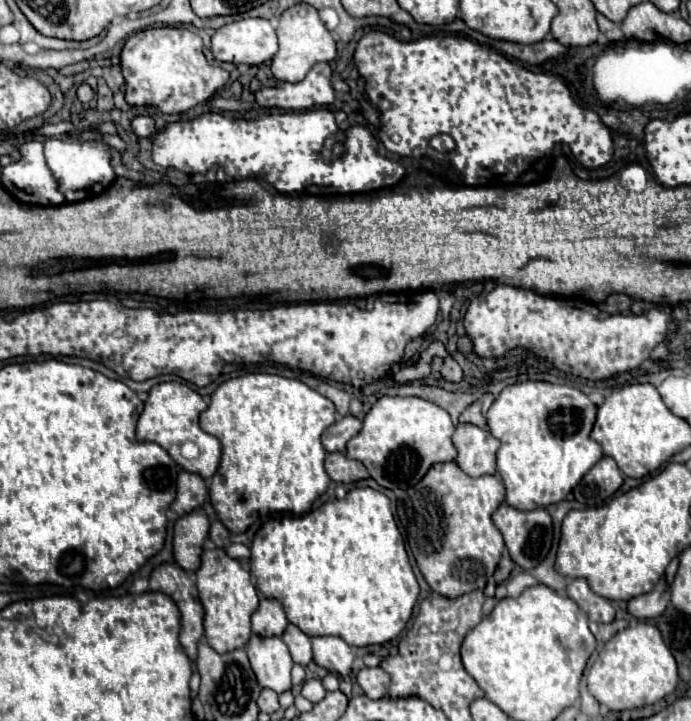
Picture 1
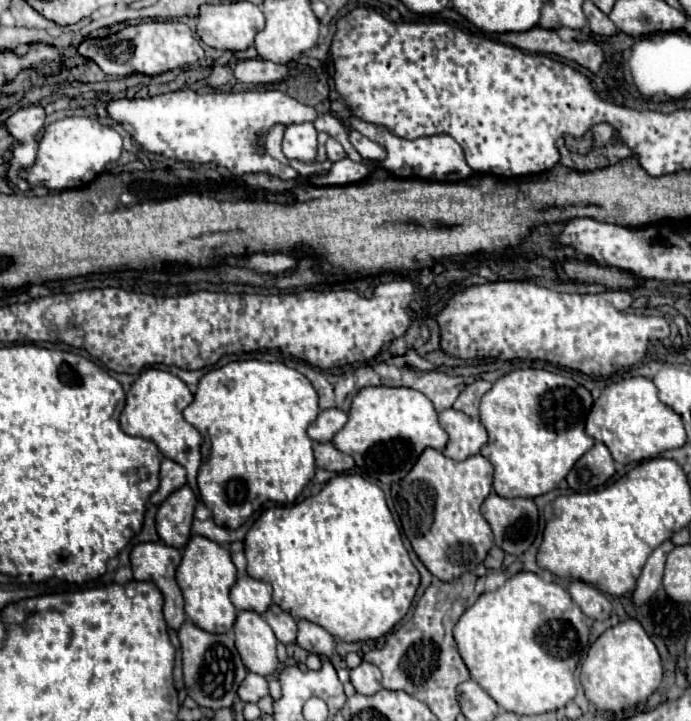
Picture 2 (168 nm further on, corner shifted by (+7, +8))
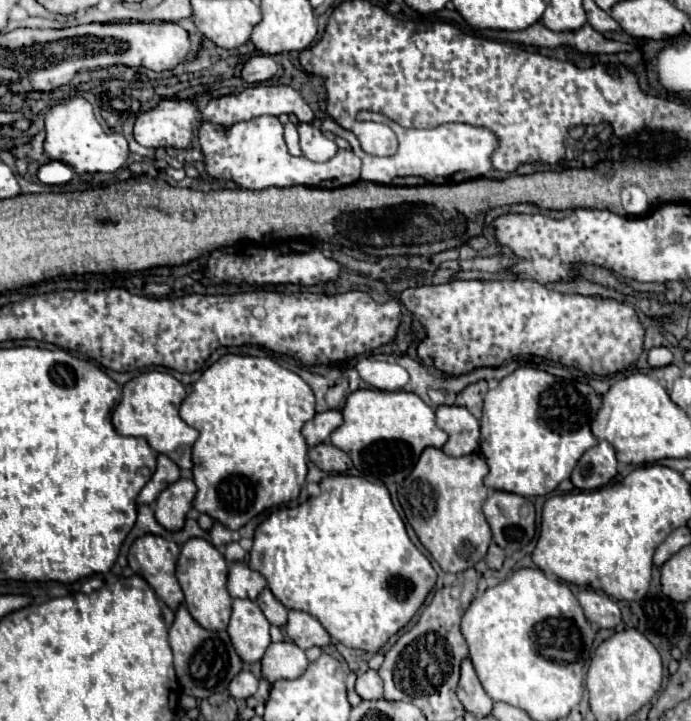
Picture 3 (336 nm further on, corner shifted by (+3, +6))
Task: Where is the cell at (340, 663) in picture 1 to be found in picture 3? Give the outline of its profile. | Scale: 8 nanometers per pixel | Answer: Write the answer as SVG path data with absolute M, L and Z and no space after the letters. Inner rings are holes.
M289 610L289 620L285 624L285 632L289 634L289 638L303 650L311 648L311 646L319 646L325 648L331 644L331 636L329 632L321 626L319 620L315 620L311 614L307 612L299 612L299 610Z

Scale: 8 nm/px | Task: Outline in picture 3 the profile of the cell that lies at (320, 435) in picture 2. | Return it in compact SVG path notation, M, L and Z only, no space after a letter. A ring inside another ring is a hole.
M327 410L321 414L315 414L313 420L309 420L303 426L303 436L309 446L317 446L325 442L333 430L337 430L343 424L343 416L339 410Z

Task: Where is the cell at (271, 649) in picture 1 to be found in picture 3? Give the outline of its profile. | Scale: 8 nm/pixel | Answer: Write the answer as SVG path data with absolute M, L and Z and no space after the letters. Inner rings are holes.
M233 600L233 612L227 628L231 642L243 662L261 662L271 644L269 622L253 600Z

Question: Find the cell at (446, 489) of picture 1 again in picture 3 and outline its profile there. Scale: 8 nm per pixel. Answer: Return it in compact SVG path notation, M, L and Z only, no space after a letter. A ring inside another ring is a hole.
M425 448L413 472L403 482L409 504L413 506L411 526L443 572L457 574L473 568L487 554L491 528L481 512L481 506L489 494L483 484L487 470L489 466L481 454L453 458L443 454L439 448Z

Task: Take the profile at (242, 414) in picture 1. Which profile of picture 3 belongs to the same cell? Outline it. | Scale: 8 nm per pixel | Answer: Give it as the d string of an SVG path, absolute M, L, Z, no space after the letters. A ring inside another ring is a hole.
M225 354L193 384L179 414L199 432L193 444L193 482L197 486L193 506L199 512L209 514L229 530L239 530L265 508L297 500L307 478L307 442L301 428L315 416L315 396L295 372L275 364L271 358Z

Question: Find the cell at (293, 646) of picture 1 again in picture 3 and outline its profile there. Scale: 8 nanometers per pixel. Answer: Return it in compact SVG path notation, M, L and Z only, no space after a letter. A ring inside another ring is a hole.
M265 588L261 594L259 594L259 598L257 598L257 606L263 610L263 614L265 614L265 618L269 620L269 624L273 624L273 626L285 626L287 624L287 608L271 594L271 590L269 588Z

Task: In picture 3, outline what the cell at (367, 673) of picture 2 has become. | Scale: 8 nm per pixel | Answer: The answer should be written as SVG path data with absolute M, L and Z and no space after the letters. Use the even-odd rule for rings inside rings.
M367 670L357 676L355 690L363 700L379 700L383 698L383 680L375 670Z

